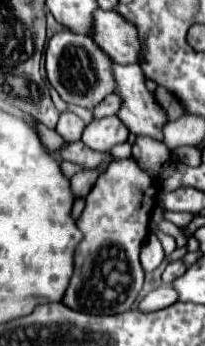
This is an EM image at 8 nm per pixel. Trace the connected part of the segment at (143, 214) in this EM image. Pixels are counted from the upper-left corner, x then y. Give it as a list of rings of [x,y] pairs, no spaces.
[[[133,158],[115,160],[97,178],[87,196],[87,206],[77,220],[83,242],[75,256],[75,274],[63,296],[63,304],[85,314],[121,314],[131,310],[143,286],[139,250],[149,234],[149,214],[157,198],[155,180]]]

